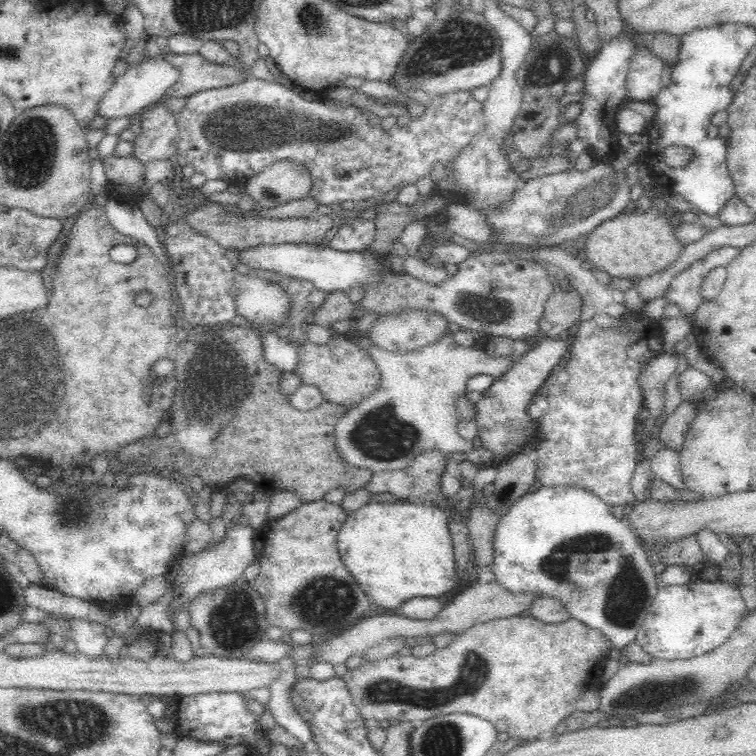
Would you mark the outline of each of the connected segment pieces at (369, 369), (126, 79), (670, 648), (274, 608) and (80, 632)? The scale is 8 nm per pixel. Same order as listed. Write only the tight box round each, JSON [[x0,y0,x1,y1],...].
[[294,334,381,407],[100,38,180,118],[634,572,748,659],[254,499,370,638],[71,618,109,657]]

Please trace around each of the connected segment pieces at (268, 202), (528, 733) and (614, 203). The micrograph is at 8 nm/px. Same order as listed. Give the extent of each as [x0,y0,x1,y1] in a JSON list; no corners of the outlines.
[[243,162,311,209],[343,614,612,740],[484,162,631,252]]

